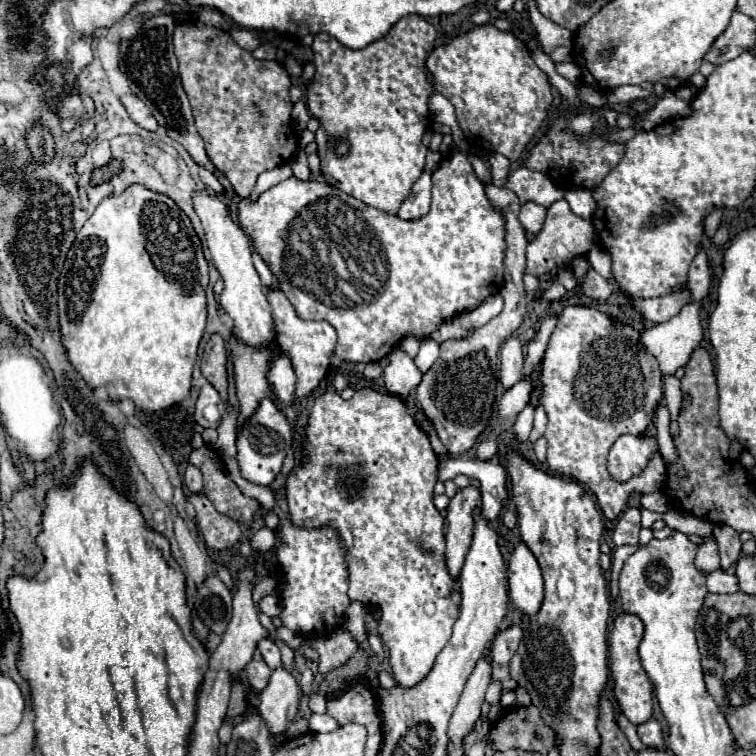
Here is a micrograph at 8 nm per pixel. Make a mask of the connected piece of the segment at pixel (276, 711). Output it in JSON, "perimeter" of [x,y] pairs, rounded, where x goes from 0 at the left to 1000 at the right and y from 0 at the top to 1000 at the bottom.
{"perimeter":[[[365,884],[354,907],[344,915],[341,944],[352,952],[360,971],[376,971],[384,955],[394,947],[399,913],[392,897],[376,884]]]}

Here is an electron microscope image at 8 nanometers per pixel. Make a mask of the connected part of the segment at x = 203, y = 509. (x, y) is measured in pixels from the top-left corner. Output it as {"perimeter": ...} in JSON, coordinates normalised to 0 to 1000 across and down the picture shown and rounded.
{"perimeter":[[[251,653],[249,664],[259,675],[259,690],[262,690],[262,698],[267,704],[275,725],[299,728],[317,714],[317,709],[320,709],[317,693],[312,688],[307,688],[304,683],[286,677],[280,664],[270,653]]]}

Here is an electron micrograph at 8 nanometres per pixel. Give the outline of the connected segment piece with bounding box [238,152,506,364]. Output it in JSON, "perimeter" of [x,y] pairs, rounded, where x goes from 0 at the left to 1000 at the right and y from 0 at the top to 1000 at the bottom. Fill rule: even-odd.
{"perimeter":[[[598,201],[595,206],[590,206],[579,225],[571,230],[571,275],[569,280],[556,288],[556,291],[529,291],[526,286],[516,286],[505,278],[497,278],[455,254],[450,254],[447,249],[431,243],[431,241],[421,241],[421,238],[407,238],[407,241],[397,241],[392,238],[389,233],[365,243],[362,249],[352,251],[336,270],[328,270],[328,265],[320,265],[317,272],[315,272],[315,294],[317,299],[325,304],[325,310],[331,310],[333,315],[333,325],[336,331],[347,339],[347,344],[354,349],[354,354],[360,357],[360,362],[368,368],[368,381],[378,389],[378,394],[386,399],[386,405],[392,407],[392,415],[402,423],[431,423],[437,426],[442,434],[444,434],[444,442],[447,442],[447,455],[444,455],[444,468],[455,476],[455,479],[500,479],[505,476],[511,468],[516,468],[524,458],[524,452],[529,452],[534,447],[534,442],[545,439],[545,442],[566,442],[571,437],[577,437],[585,426],[593,426],[595,421],[603,418],[603,413],[614,413],[614,410],[627,410],[635,405],[635,399],[651,389],[659,386],[659,360],[661,360],[661,376],[664,376],[664,360],[667,360],[667,312],[669,312],[669,302],[667,302],[667,280],[661,280],[661,275],[651,272],[643,254],[640,254],[640,246],[638,241],[632,238],[622,212],[616,204],[611,201]],[[437,320],[447,320],[452,325],[460,328],[460,333],[468,339],[468,341],[479,341],[481,347],[481,357],[489,365],[489,384],[484,384],[481,378],[484,376],[463,376],[463,373],[455,373],[439,354],[439,349],[431,349],[426,344],[426,333],[437,331]]]}

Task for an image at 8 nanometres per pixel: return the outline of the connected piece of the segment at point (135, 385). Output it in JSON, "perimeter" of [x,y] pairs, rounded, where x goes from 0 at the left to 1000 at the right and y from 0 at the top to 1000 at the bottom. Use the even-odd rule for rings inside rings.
{"perimeter":[[[188,243],[169,246],[161,257],[148,257],[138,262],[124,283],[114,291],[108,304],[101,310],[101,317],[90,333],[85,357],[77,370],[77,407],[79,407],[79,434],[82,434],[82,455],[90,466],[90,474],[95,484],[103,489],[103,495],[116,505],[122,513],[140,513],[146,529],[161,529],[172,526],[177,534],[188,542],[206,545],[214,540],[225,540],[228,534],[241,532],[251,521],[251,505],[254,505],[254,489],[259,481],[259,466],[265,447],[270,442],[272,429],[272,378],[275,378],[275,347],[267,336],[265,315],[259,312],[251,288],[243,283],[243,278],[225,262],[212,254],[201,254],[190,249]]]}

